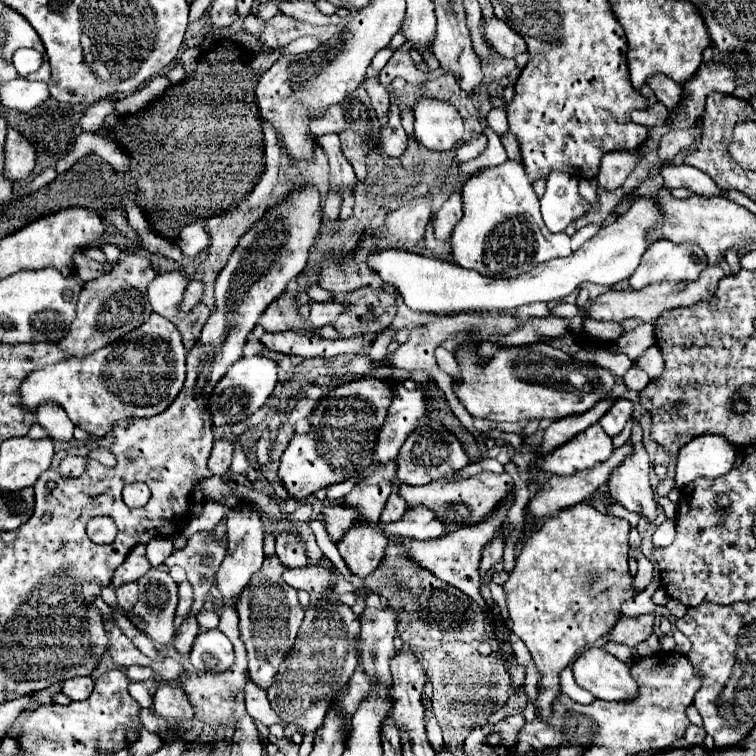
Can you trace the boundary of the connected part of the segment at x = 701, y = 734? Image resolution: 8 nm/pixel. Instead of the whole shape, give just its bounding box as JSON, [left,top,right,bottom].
[684,726,706,746]

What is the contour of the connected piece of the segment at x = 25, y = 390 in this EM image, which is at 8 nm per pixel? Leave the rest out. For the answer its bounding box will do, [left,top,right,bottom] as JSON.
[20,314,186,438]

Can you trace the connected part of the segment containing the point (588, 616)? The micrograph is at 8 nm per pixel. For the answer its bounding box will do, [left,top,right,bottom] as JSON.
[504,502,634,718]

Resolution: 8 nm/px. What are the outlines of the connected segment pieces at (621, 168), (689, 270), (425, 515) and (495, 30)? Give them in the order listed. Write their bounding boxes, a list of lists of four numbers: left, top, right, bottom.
[[598,148,640,190],[630,240,706,290],[384,506,446,544],[484,18,526,58]]

